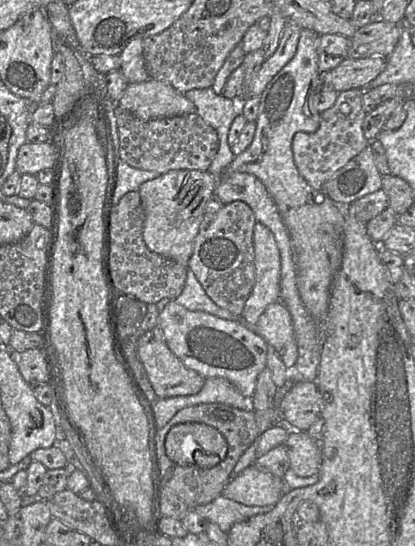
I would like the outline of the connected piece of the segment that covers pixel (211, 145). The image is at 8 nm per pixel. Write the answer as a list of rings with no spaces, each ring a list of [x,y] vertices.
[[[116,105],[114,115],[119,134],[120,158],[134,168],[159,174],[180,169],[207,171],[217,154],[218,134],[196,112],[143,120]]]

